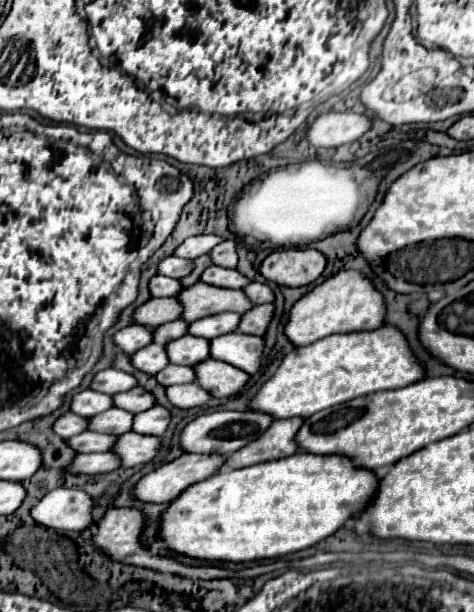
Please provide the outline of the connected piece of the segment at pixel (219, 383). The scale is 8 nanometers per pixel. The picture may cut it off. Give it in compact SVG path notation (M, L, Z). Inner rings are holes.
M209 358L209 362L199 362L195 370L197 384L215 398L231 398L239 394L249 380L249 376L243 370L237 370L231 364L213 358Z

